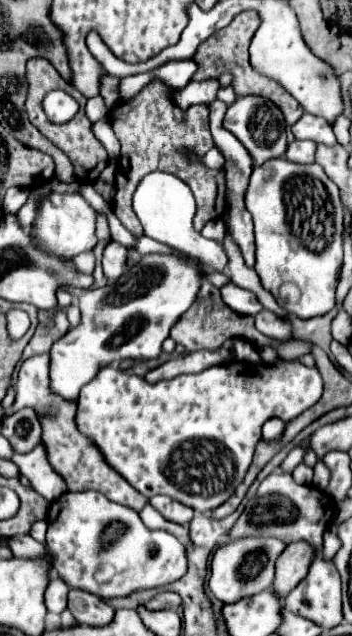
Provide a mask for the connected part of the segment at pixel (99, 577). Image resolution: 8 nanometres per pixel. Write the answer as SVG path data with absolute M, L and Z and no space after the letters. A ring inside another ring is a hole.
M66 491L64 495L60 495L58 499L54 499L50 503L46 523L48 523L46 547L54 557L54 567L56 567L58 577L62 577L68 587L88 591L88 593L100 597L102 601L128 597L142 589L164 587L168 583L178 581L186 573L186 567L188 567L186 547L174 535L170 535L168 531L162 531L162 529L148 529L134 509L118 505L118 503L106 499L98 491L78 491L78 493ZM112 523L122 523L126 529L114 541L104 543L102 535L104 535L106 527Z

